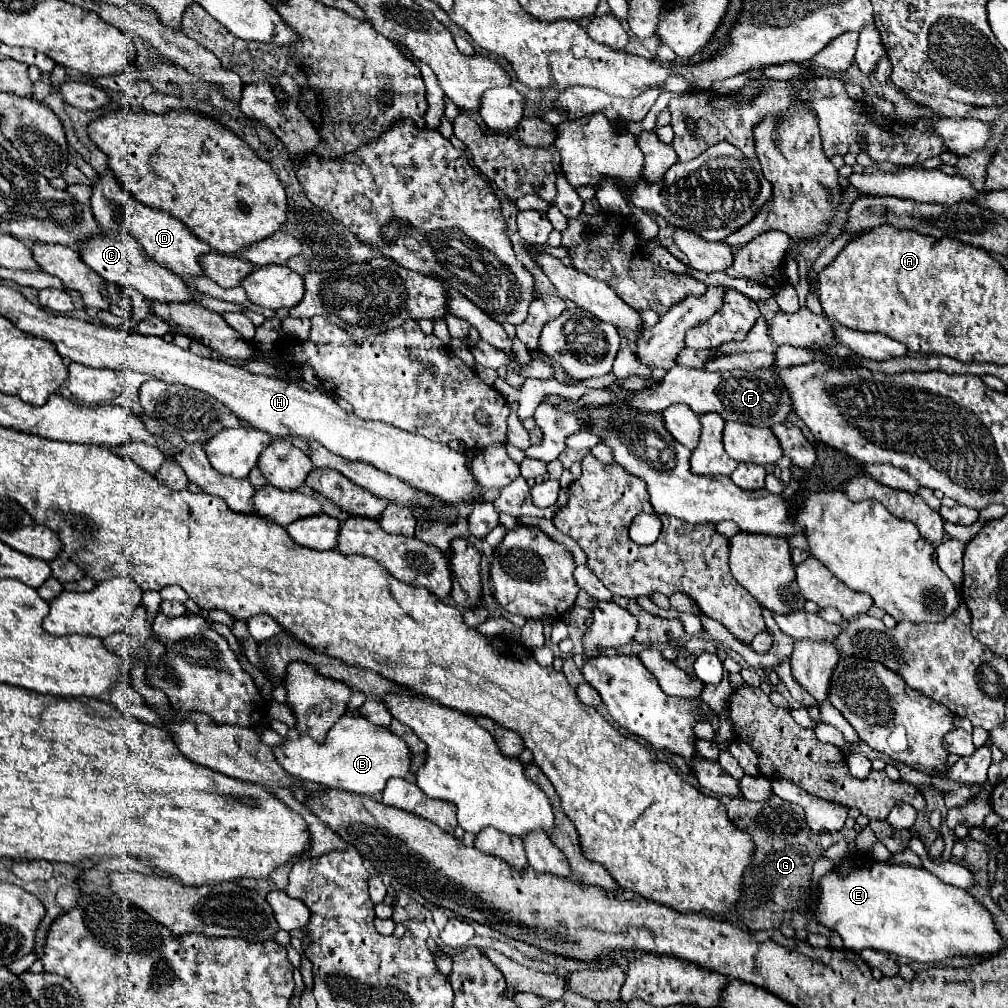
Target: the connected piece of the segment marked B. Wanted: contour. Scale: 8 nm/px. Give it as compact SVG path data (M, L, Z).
M344 714L330 728L330 732L326 734L326 740L322 744L310 736L298 736L294 740L286 738L280 746L274 748L274 756L276 756L276 762L284 770L302 770L302 780L306 780L306 782L316 782L316 784L324 784L326 788L340 788L340 790L364 794L364 796L382 792L386 782L394 776L406 778L410 774L410 752L408 752L408 746L398 736L394 736L388 728L368 722L362 716L348 716L348 714Z

